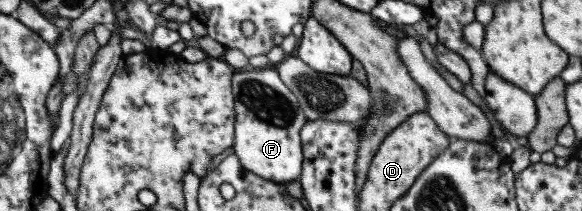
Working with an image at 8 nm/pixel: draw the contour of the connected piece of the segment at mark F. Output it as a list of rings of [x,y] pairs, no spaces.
[[[274,67],[235,70],[231,93],[235,114],[232,149],[239,164],[269,182],[288,184],[298,178],[302,166],[300,128],[307,120]]]

